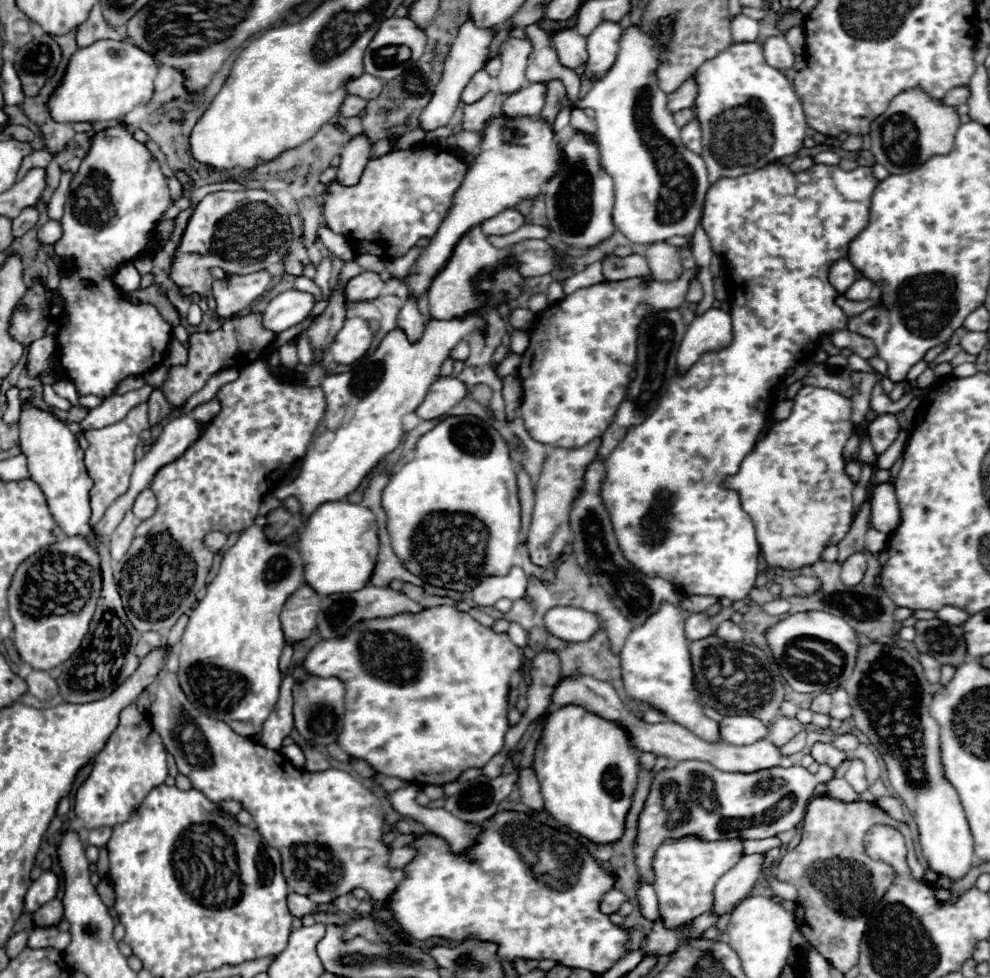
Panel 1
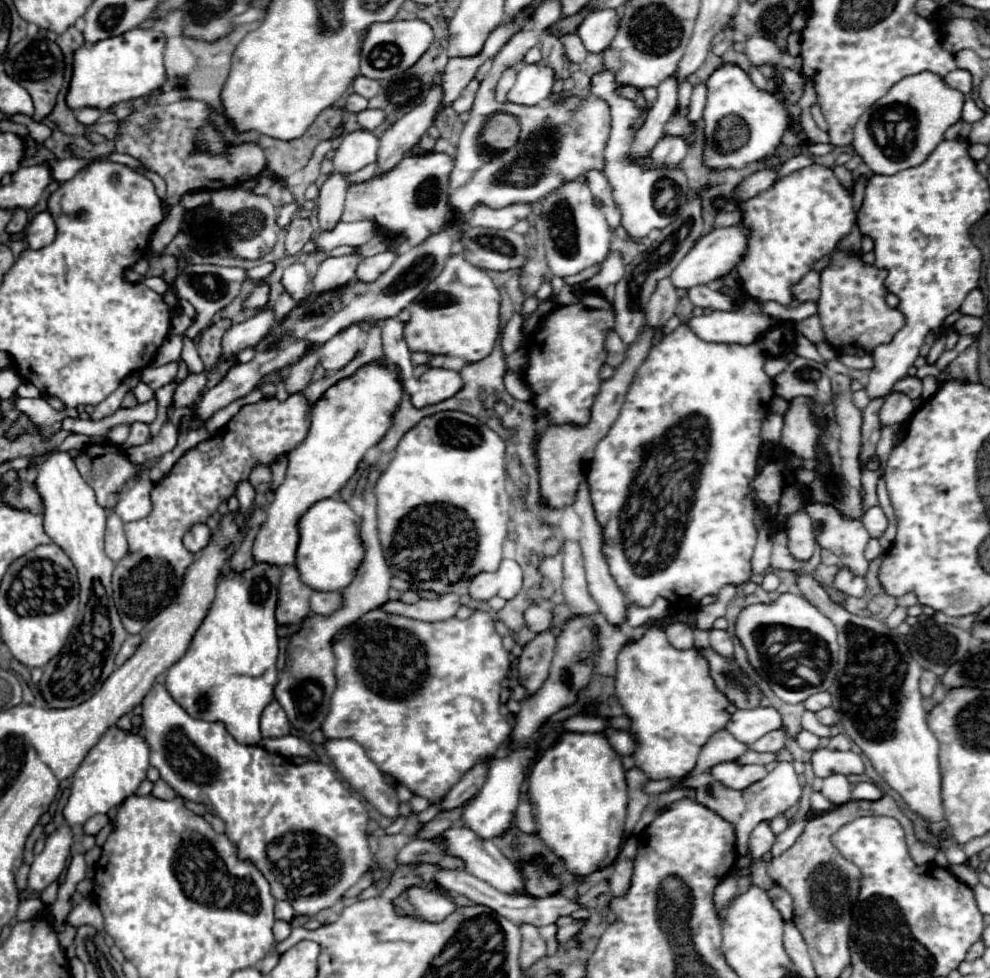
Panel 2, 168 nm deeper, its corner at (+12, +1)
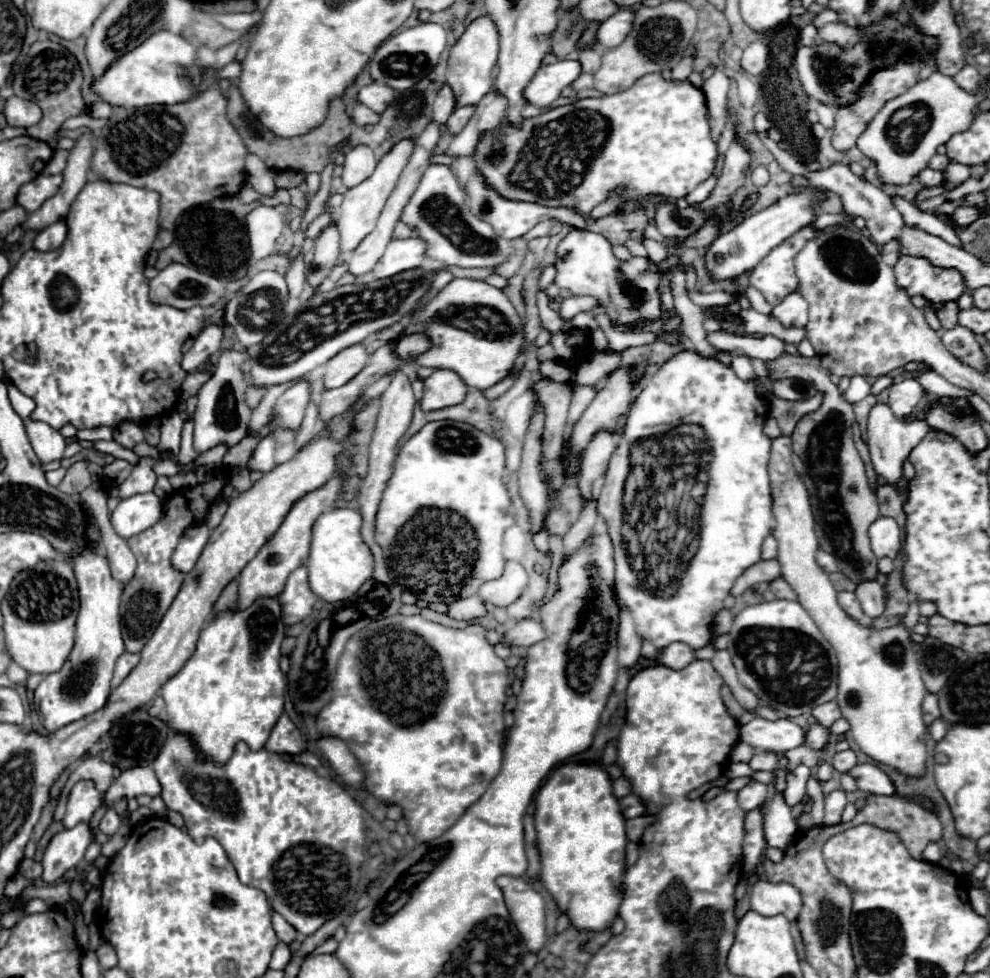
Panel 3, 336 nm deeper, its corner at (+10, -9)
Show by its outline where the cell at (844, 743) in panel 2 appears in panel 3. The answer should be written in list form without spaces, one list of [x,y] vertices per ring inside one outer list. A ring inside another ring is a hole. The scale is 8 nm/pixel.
[[[844,750],[844,752],[838,752],[832,760],[832,766],[838,770],[838,772],[848,772],[850,768],[854,768],[858,764],[856,760],[856,754],[852,750]]]

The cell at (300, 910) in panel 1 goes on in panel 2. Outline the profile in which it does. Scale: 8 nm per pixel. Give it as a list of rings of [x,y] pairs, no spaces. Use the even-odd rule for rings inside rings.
[[[284,900],[276,902],[276,918],[290,922],[290,920],[294,918],[294,908],[292,908],[292,904],[290,904],[290,902],[284,902]]]

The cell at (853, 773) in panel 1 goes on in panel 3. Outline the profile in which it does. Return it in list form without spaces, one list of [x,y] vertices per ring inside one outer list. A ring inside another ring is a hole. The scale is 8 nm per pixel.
[[[834,790],[826,796],[826,814],[824,814],[824,824],[838,824],[842,818],[846,806],[846,792]]]

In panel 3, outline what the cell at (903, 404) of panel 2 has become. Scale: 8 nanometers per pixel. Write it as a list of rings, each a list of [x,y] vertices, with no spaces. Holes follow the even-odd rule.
[[[906,378],[902,382],[896,382],[888,390],[890,390],[888,406],[898,418],[912,414],[914,408],[918,406],[918,402],[924,398],[924,388],[914,378]]]

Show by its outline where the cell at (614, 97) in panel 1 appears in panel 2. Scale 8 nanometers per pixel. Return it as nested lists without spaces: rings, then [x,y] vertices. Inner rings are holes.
[[[600,70],[590,78],[590,96],[600,98],[610,106],[610,118],[612,118],[612,128],[610,128],[610,138],[604,148],[604,176],[612,188],[614,194],[614,204],[620,210],[620,226],[626,230],[626,234],[634,240],[646,238],[650,230],[654,228],[666,228],[672,224],[678,216],[680,210],[684,208],[684,202],[688,202],[688,180],[686,172],[678,166],[660,166],[654,164],[652,156],[632,156],[632,142],[636,138],[636,120],[648,112],[654,102],[656,102],[656,88],[640,88],[640,94],[646,100],[646,108],[640,108],[632,98],[624,98],[616,90],[622,88],[624,84],[616,82],[616,74],[612,70]]]

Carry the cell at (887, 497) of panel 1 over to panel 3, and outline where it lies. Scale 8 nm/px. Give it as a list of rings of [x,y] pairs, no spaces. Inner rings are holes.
[[[878,518],[870,526],[870,544],[876,558],[896,558],[902,548],[902,530],[894,518]]]

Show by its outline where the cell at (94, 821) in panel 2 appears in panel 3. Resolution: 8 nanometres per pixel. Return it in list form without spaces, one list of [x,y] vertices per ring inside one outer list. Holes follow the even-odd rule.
[[[110,808],[110,810],[106,812],[106,816],[102,818],[102,822],[100,822],[98,828],[100,828],[104,834],[112,836],[112,834],[120,828],[120,816],[118,816],[118,812],[116,812],[114,808]]]

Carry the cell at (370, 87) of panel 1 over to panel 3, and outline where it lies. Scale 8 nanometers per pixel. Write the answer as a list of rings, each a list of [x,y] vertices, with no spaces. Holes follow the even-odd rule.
[[[372,82],[364,88],[360,88],[358,92],[358,102],[362,102],[364,106],[368,106],[370,110],[382,114],[388,104],[394,100],[396,92],[392,88],[386,88],[386,84],[378,84],[378,82]]]

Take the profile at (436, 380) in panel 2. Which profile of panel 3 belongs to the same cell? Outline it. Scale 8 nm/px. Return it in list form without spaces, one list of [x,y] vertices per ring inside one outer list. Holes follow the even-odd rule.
[[[434,370],[434,374],[424,380],[424,398],[420,400],[420,406],[422,410],[440,410],[440,408],[456,406],[464,402],[466,392],[468,392],[466,382],[454,370]]]

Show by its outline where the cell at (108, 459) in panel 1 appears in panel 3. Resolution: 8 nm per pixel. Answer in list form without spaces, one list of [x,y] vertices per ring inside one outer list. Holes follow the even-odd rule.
[[[142,458],[140,464],[132,470],[132,474],[126,478],[124,484],[120,486],[112,486],[108,488],[110,496],[120,496],[120,498],[130,498],[134,494],[142,494],[142,492],[150,492],[154,488],[156,482],[156,474],[152,472],[152,460]]]

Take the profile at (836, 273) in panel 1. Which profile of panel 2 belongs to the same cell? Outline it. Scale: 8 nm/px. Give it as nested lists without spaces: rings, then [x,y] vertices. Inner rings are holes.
[[[816,270],[808,272],[808,274],[800,280],[800,284],[794,286],[794,294],[796,294],[798,300],[802,300],[802,302],[820,298],[820,272],[816,272]]]

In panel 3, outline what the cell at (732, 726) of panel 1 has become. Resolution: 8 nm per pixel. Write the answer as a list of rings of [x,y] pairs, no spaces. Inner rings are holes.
[[[754,716],[752,722],[740,726],[740,740],[756,750],[770,750],[784,754],[806,740],[806,730],[790,720],[764,720]]]

